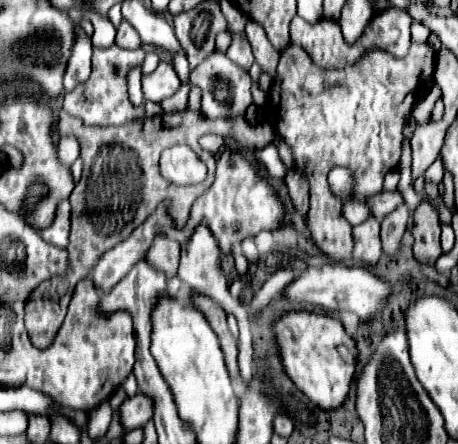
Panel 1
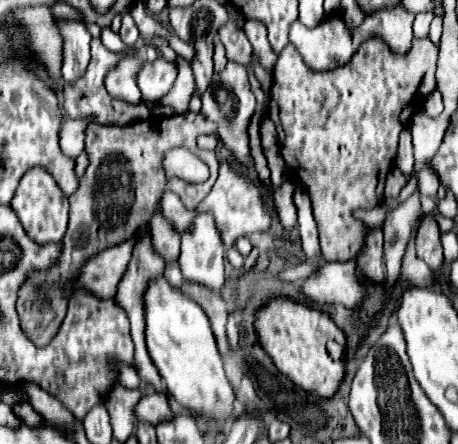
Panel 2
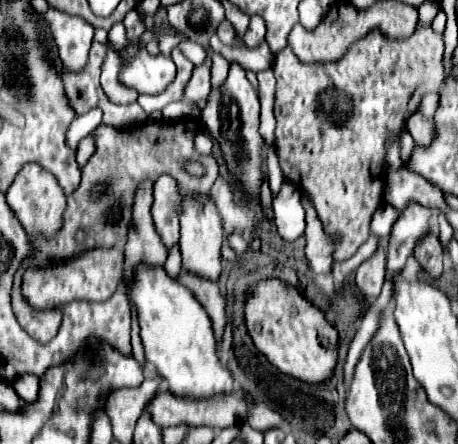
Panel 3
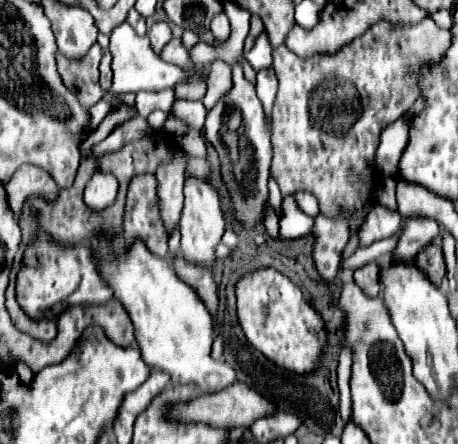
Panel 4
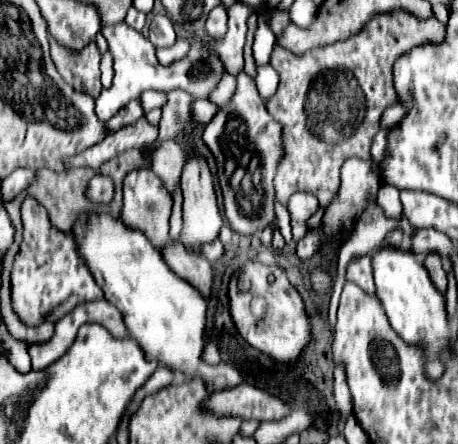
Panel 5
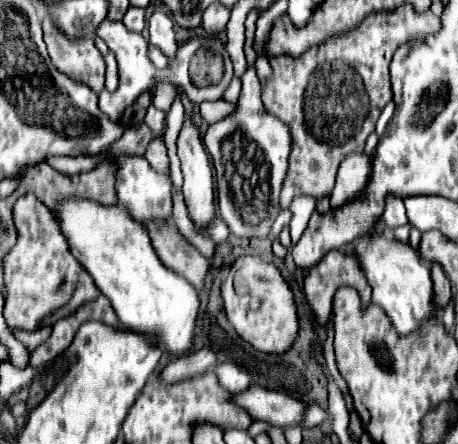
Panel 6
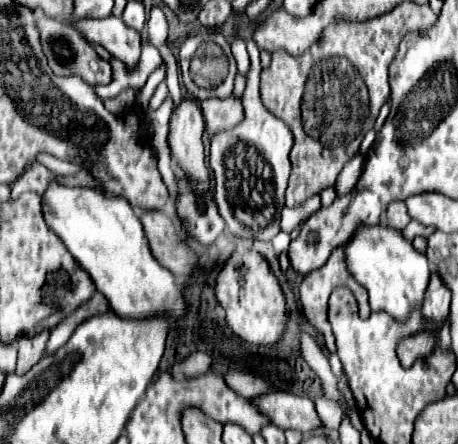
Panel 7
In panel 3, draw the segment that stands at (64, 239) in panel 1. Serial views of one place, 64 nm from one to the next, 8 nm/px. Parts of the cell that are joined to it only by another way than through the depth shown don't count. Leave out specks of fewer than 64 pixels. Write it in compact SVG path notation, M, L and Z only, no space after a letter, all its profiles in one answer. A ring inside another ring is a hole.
M26 164L23 168L24 172L16 174L14 182L7 190L6 200L8 200L10 208L14 210L16 218L22 222L22 226L28 234L52 236L56 230L60 230L62 212L64 212L64 204L66 204L66 194L62 192L62 188L54 180L54 176L48 170L44 170L42 166Z

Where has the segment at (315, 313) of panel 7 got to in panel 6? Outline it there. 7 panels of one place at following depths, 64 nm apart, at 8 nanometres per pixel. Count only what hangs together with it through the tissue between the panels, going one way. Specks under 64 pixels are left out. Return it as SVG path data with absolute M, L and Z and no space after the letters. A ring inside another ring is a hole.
M330 250L328 256L324 256L324 260L320 264L312 266L308 270L306 278L304 278L304 294L306 294L308 308L312 310L312 316L314 316L316 324L320 324L324 330L328 330L328 318L330 318L330 310L332 310L332 296L334 296L336 288L340 288L340 286L356 288L364 308L370 304L370 288L368 288L368 282L364 280L364 276L360 276L360 268L358 268L356 260L346 256L342 250Z

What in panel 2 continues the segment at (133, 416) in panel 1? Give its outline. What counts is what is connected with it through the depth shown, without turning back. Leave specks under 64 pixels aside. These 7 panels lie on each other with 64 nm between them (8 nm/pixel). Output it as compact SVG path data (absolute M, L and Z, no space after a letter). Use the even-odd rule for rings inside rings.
M146 390L142 400L136 406L136 420L144 420L150 424L160 424L160 420L170 420L172 418L172 408L168 404L168 396L164 392L156 390Z

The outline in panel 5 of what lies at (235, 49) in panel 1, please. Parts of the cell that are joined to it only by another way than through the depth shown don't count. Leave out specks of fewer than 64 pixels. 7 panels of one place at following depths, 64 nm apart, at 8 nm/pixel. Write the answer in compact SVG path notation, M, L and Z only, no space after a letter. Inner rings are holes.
M216 6L216 8L208 14L206 32L210 34L210 38L214 38L214 40L224 38L224 34L226 34L226 20L228 20L228 14L226 14L226 8L224 8L224 6Z

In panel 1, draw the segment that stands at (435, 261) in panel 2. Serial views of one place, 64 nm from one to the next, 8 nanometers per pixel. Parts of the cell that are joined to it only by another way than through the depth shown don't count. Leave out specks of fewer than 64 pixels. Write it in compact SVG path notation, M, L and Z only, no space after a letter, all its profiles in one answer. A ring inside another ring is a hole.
M424 200L414 212L414 258L420 264L434 266L436 260L442 256L440 248L440 222L436 210Z

